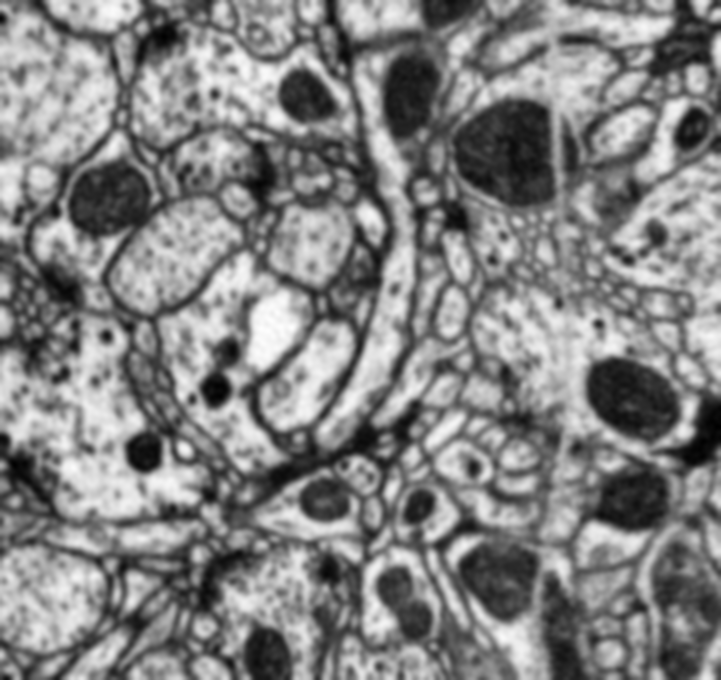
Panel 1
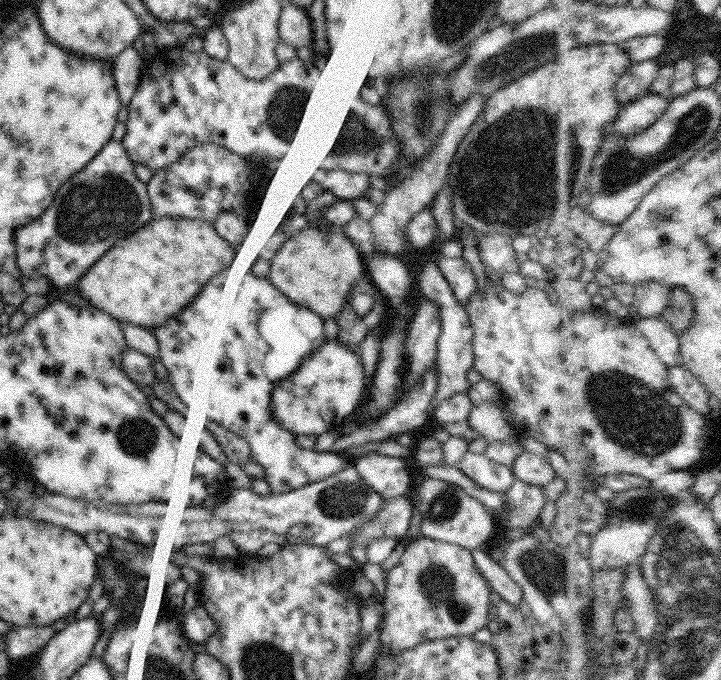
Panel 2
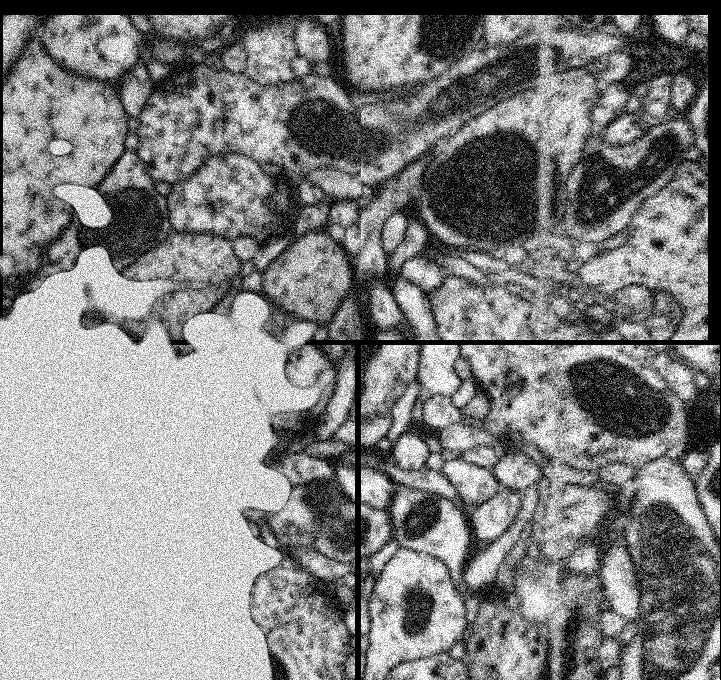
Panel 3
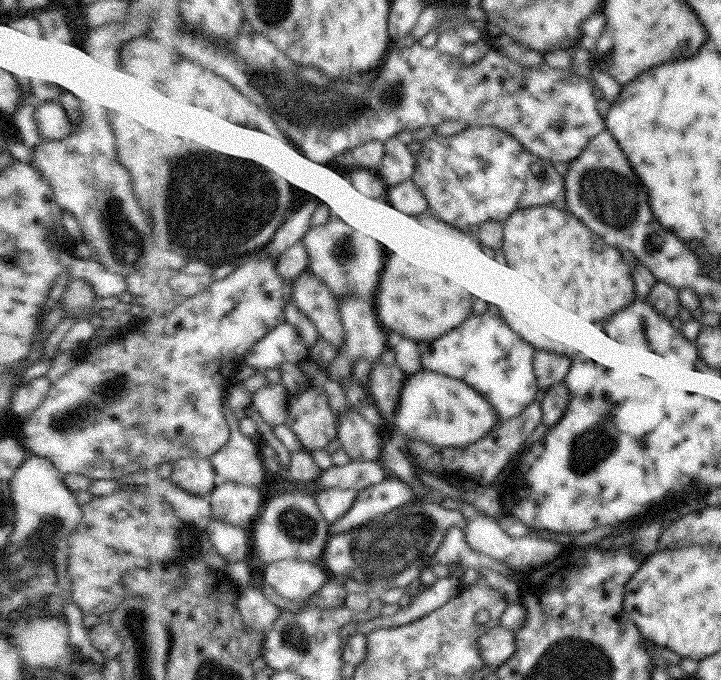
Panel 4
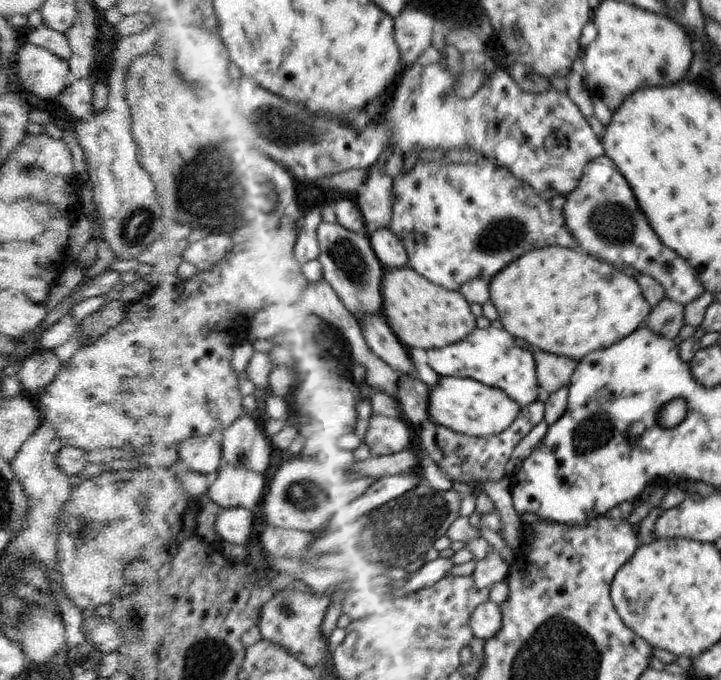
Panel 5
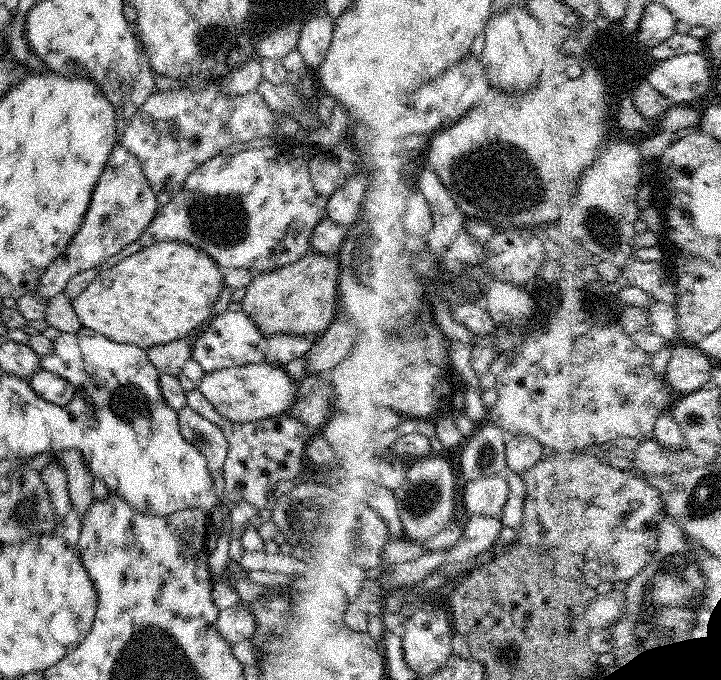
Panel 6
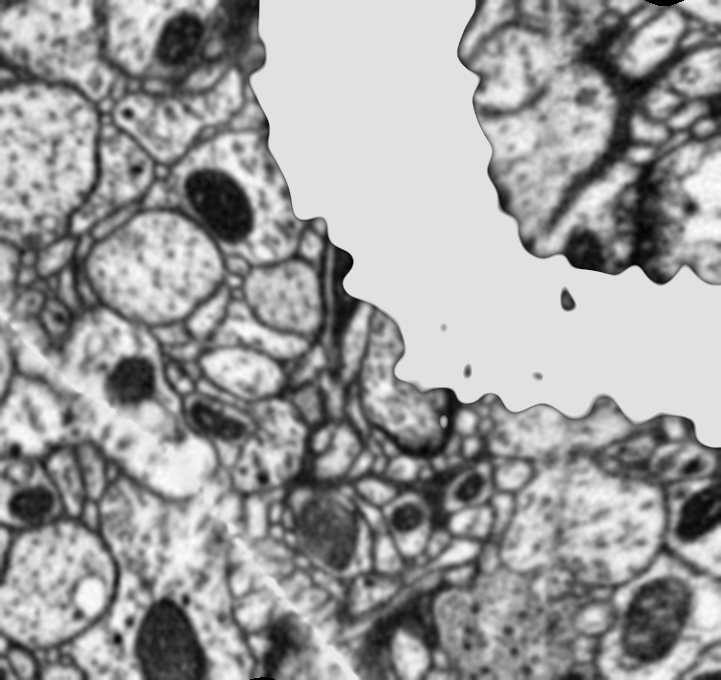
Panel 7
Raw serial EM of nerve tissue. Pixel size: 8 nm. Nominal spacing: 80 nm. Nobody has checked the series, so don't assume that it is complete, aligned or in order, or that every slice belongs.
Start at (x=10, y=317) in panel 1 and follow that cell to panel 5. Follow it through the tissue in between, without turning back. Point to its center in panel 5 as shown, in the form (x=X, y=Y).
(x=710, y=366)

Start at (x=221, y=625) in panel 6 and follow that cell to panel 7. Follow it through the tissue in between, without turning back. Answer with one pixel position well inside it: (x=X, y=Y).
(x=254, y=612)

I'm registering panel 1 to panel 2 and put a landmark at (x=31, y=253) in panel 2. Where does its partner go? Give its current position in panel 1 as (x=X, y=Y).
(x=50, y=246)

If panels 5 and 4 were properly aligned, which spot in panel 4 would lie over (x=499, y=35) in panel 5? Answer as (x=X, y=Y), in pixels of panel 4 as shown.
(x=486, y=22)

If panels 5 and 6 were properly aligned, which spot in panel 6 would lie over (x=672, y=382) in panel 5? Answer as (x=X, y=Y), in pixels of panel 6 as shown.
(x=48, y=364)

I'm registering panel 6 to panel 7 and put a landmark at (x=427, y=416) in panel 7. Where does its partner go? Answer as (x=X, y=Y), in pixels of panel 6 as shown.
(x=439, y=384)

